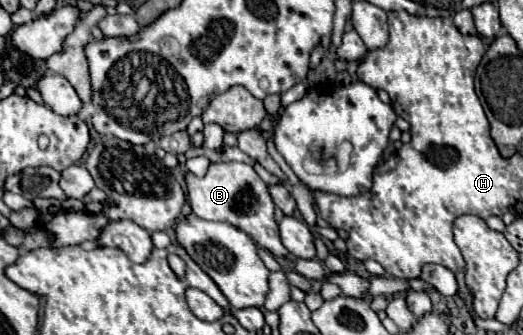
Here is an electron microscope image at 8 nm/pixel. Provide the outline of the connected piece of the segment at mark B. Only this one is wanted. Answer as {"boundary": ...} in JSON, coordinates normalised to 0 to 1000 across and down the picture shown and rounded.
{"boundary":[[[407,484],[388,531],[358,513],[358,603],[369,639],[403,663],[438,663],[442,675],[472,693],[495,740],[514,746],[522,764],[545,764],[549,746],[537,728],[530,663],[522,657],[526,609],[511,579],[511,549],[488,519],[484,496],[465,484]]]}

